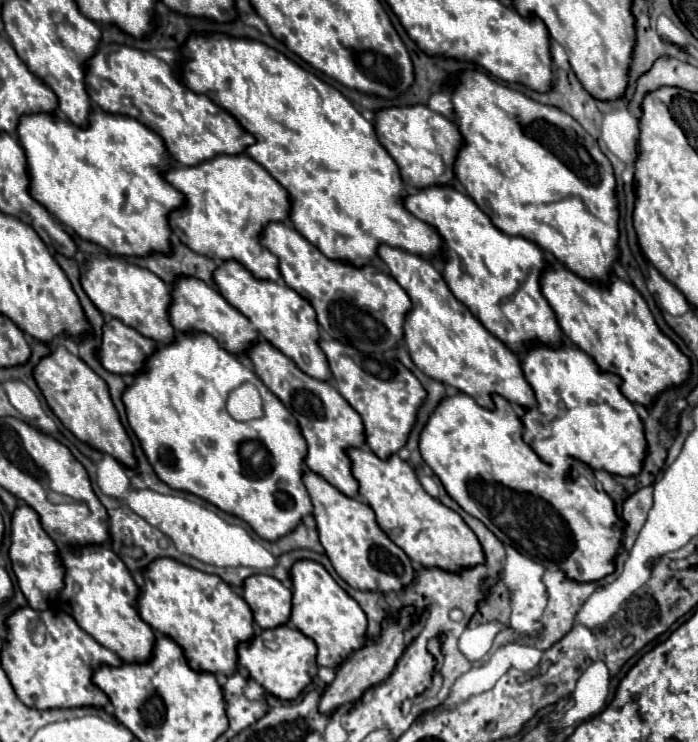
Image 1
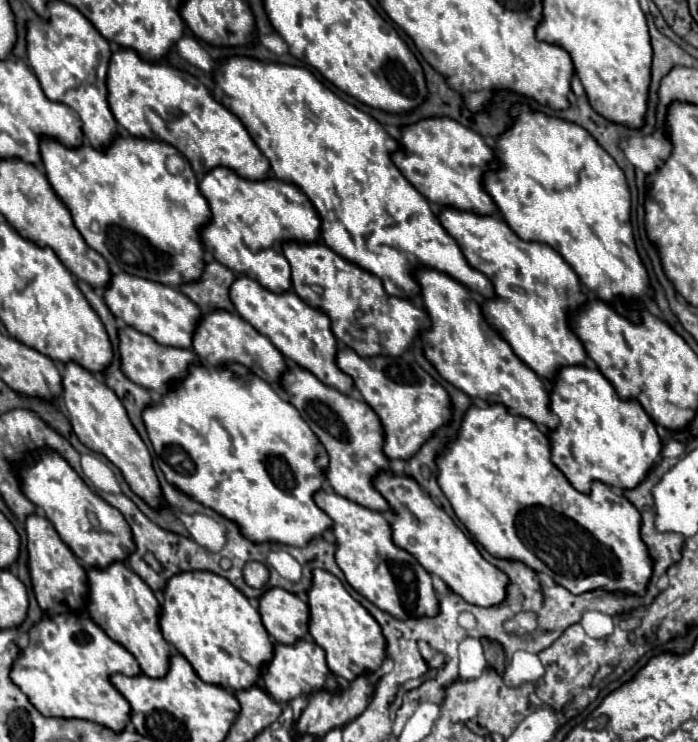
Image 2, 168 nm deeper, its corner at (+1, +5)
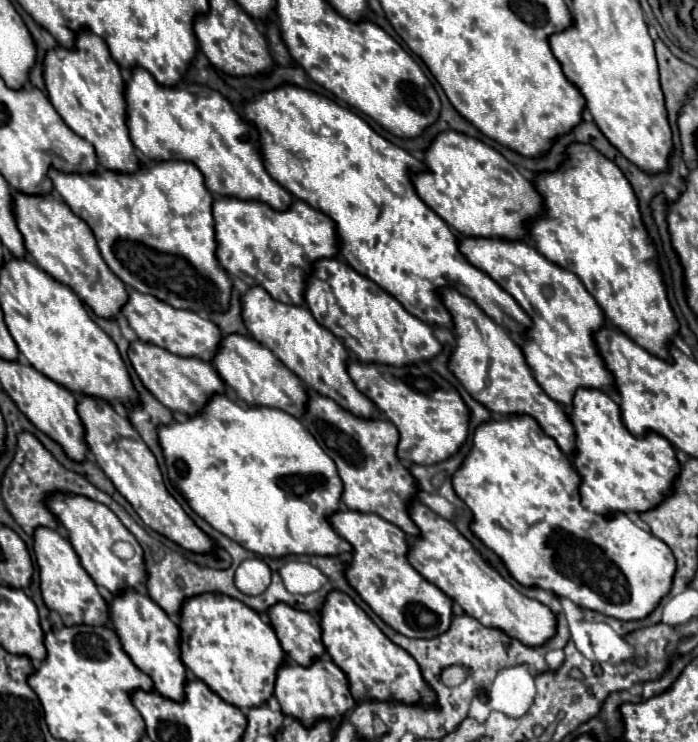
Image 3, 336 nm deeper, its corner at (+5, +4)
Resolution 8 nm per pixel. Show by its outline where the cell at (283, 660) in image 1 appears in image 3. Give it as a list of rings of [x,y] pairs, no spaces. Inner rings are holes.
[[[323,654],[323,660],[313,658],[309,666],[285,662],[277,672],[275,698],[279,700],[283,714],[299,718],[305,726],[311,726],[315,720],[321,718],[335,718],[337,714],[345,714],[355,704],[345,674],[333,664],[333,660],[329,660],[329,654]]]

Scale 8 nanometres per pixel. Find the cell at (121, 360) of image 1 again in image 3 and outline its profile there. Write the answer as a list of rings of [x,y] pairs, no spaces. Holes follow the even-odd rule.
[[[135,340],[129,344],[127,356],[131,360],[131,366],[135,368],[141,384],[169,410],[177,410],[181,414],[193,416],[197,414],[209,396],[217,392],[225,392],[223,380],[217,376],[217,370],[213,368],[211,362],[203,362],[201,358],[183,358],[177,354],[171,354],[165,348]]]

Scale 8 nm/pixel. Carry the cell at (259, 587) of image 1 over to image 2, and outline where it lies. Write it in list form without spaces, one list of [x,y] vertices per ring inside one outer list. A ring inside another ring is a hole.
[[[267,589],[259,599],[259,613],[277,643],[293,645],[309,635],[309,605],[285,589]]]

